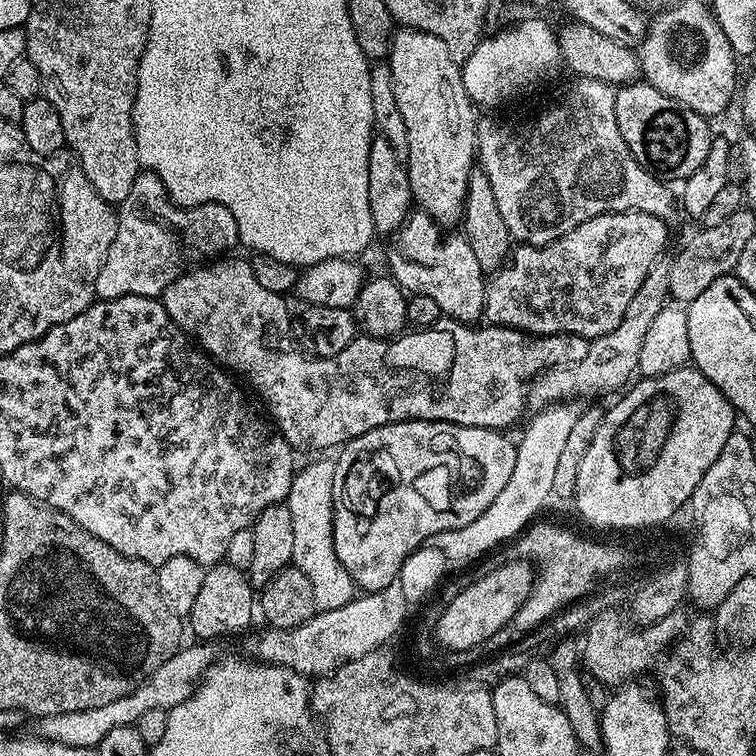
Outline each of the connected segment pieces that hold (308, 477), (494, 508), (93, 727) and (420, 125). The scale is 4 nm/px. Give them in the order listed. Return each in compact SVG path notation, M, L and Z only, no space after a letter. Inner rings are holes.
M335 459L312 460L304 469L297 471L292 478L292 485L288 491L286 505L289 508L291 521L294 528L294 552L291 563L306 579L310 581L310 587L314 590L314 602L319 611L337 610L346 606L347 603L358 596L358 589L355 582L350 578L346 566L338 562L338 550L334 550L334 532L332 530L332 514L334 512L334 470L336 469Z
M561 402L539 409L535 413L536 417L529 422L528 429L521 434L520 440L518 439L514 474L510 474L510 479L506 486L502 486L498 498L494 498L487 510L473 518L466 526L439 531L425 540L425 545L438 548L444 552L447 561L454 564L474 560L498 544L515 539L524 531L540 514L538 512L543 510L548 496L553 495L554 470L558 466L558 458L566 447L566 438L582 411L581 405L576 404L579 403Z
M194 642L192 644L192 646L185 645L181 647L134 691L118 698L115 702L110 702L109 705L43 717L40 722L42 724L40 730L44 738L75 748L96 748L99 747L102 738L113 728L135 725L138 718L149 710L169 710L176 705L180 705L194 693L196 685L212 667L216 658L216 654L213 654L211 650L213 647L209 643Z
M404 28L392 36L386 62L394 78L394 99L406 122L406 167L413 201L433 216L437 224L459 225L468 179L472 177L477 159L478 123L477 109L464 85L461 65L450 58L450 50L446 50L442 38L434 38L434 34L416 28Z

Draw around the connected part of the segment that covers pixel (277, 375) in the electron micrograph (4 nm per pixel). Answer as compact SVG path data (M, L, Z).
M216 258L181 273L163 292L164 309L184 335L195 341L215 363L229 373L241 372L252 383L269 414L276 419L275 427L296 450L336 450L370 430L403 420L441 420L471 428L508 430L526 409L529 384L548 368L586 358L590 343L589 337L578 334L558 332L553 336L538 336L516 328L476 328L480 326L448 322L443 327L408 330L391 340L357 338L340 359L303 356L296 349L298 344L292 335L294 317L288 313L287 299L274 294L274 290L265 290L255 280L247 259L226 259L230 258Z

